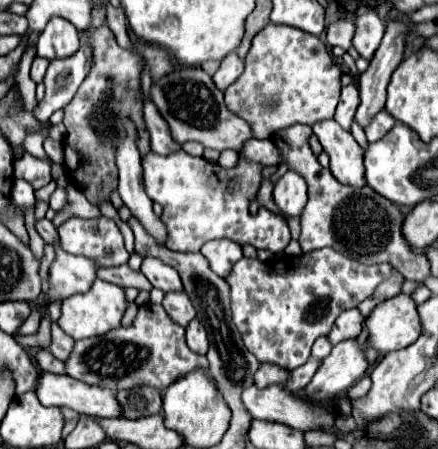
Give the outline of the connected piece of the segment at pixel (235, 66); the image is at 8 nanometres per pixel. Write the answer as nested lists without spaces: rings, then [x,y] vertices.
[[[236,52],[228,54],[228,56],[222,60],[218,72],[214,74],[216,86],[218,86],[220,90],[226,90],[228,84],[232,84],[232,82],[242,74],[242,70],[244,70],[244,60],[240,60],[240,58],[236,56]]]

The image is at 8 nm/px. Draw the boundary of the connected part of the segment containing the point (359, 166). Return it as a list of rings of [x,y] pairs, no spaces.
[[[324,120],[312,126],[324,152],[330,156],[330,170],[340,184],[346,186],[366,186],[364,184],[364,150],[358,146],[354,136],[344,130],[336,120]]]

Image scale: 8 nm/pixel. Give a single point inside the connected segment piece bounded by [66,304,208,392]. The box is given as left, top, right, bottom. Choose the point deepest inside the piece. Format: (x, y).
(152, 352)

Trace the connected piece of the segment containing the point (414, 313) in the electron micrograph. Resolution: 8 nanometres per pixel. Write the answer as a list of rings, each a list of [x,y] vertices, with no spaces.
[[[400,294],[382,302],[368,316],[370,348],[392,352],[414,344],[422,332],[420,316],[412,296]]]

